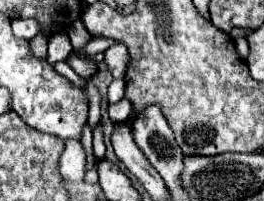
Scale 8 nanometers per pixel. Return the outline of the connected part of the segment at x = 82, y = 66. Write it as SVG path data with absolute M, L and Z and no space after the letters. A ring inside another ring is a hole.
M72 58L72 60L68 60L68 64L76 74L80 74L86 80L92 78L92 74L96 72L96 64L92 60L88 60L88 58Z

